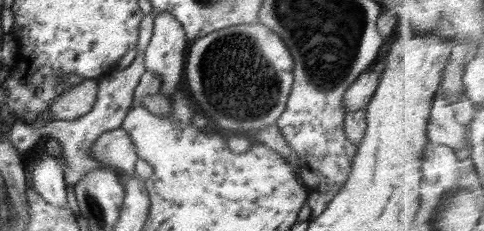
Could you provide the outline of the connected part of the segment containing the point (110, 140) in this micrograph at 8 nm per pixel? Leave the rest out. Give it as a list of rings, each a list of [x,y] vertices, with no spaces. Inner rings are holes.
[[[122,128],[102,133],[92,144],[90,157],[108,168],[135,174],[137,154],[134,143]]]

